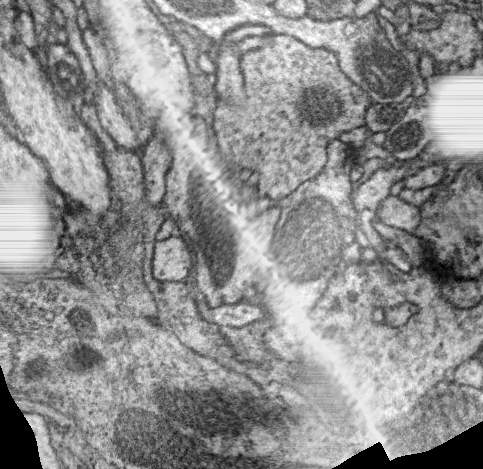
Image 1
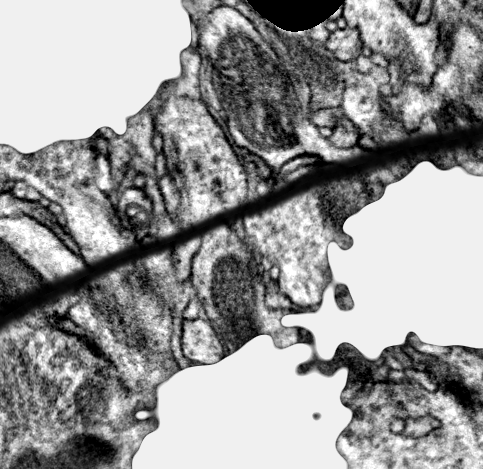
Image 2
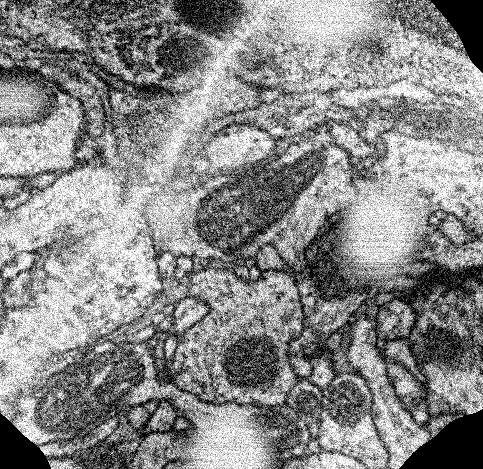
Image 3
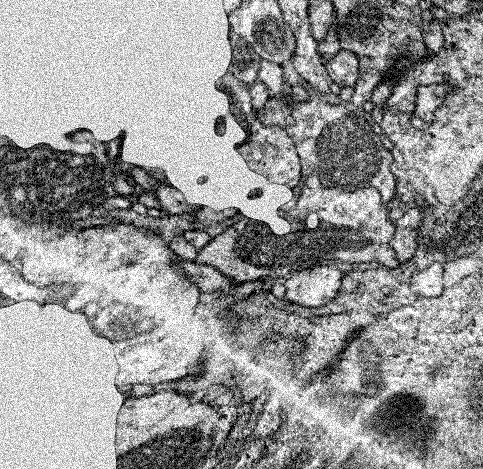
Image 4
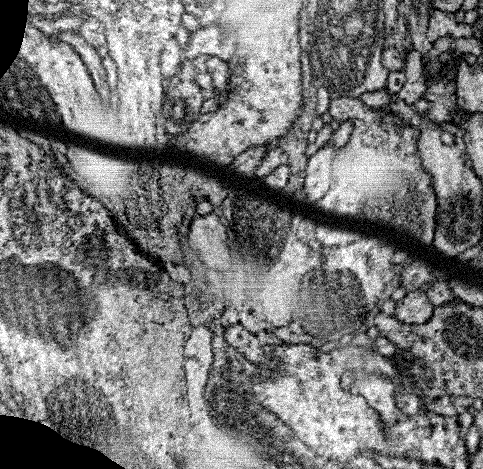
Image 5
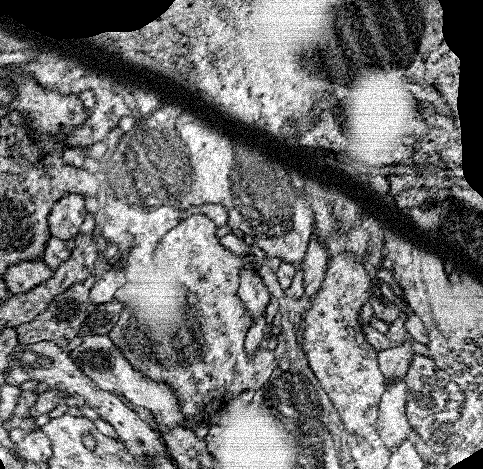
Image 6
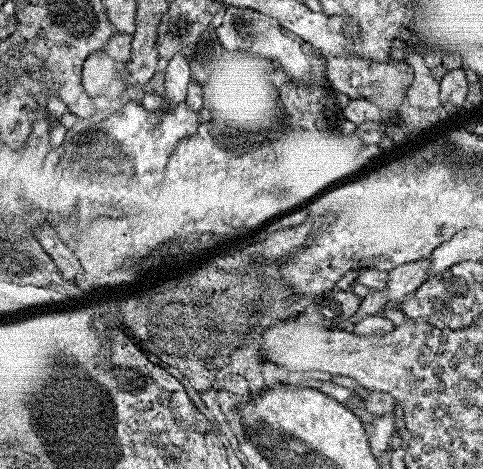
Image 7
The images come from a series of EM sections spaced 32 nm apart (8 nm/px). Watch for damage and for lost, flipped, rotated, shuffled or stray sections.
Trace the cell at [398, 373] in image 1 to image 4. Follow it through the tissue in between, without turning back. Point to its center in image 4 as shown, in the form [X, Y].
[432, 163]

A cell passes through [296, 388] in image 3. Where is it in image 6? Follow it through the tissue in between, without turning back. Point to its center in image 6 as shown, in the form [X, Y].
[98, 322]

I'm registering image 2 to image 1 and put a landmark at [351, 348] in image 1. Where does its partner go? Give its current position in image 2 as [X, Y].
[364, 453]

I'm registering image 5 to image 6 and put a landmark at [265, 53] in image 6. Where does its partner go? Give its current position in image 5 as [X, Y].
[125, 347]

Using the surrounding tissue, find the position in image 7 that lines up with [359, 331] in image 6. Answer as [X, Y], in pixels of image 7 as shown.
[360, 265]

